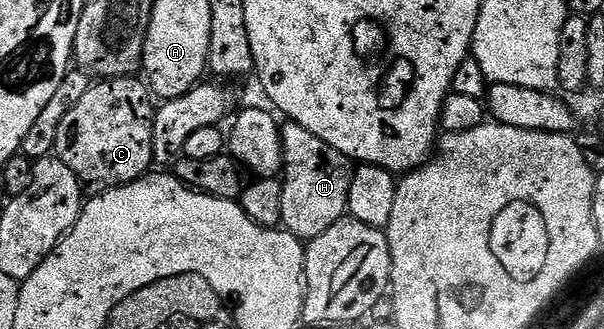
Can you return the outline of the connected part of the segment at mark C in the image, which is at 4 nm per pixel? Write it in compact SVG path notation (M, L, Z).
M136 76L111 77L90 84L87 95L63 115L55 155L86 186L126 185L146 176L154 164L151 135L155 101L144 80Z

